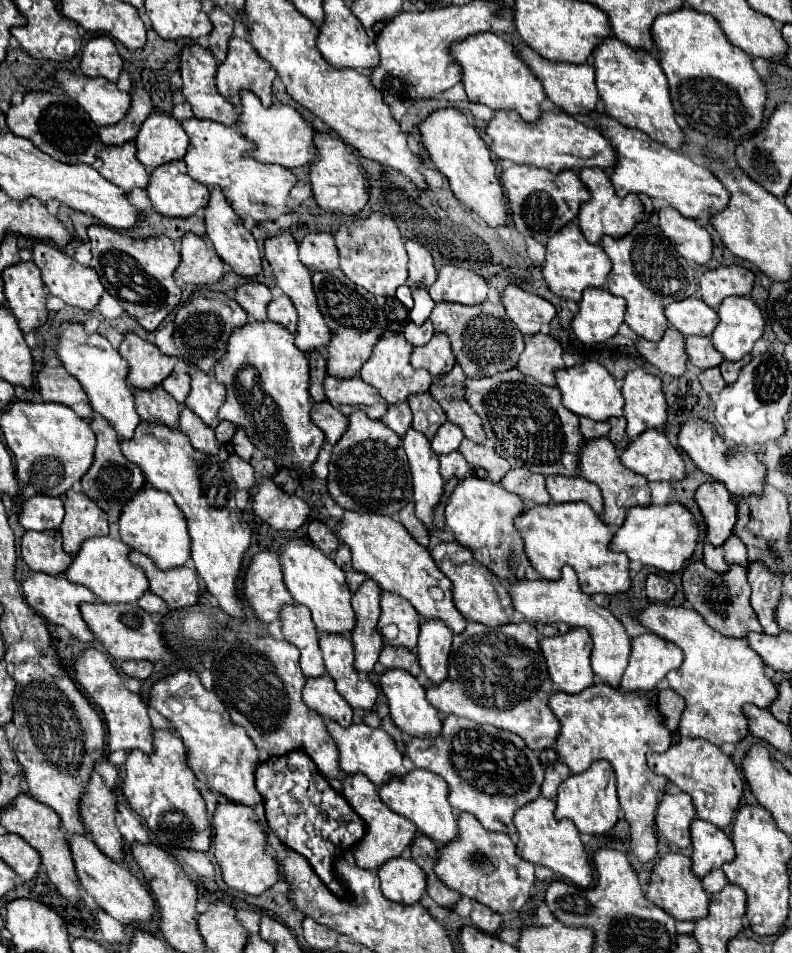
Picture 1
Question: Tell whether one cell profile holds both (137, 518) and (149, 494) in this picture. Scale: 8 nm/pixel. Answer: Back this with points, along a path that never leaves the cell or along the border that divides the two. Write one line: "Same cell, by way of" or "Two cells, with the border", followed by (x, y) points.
Same cell, by way of (136, 506)

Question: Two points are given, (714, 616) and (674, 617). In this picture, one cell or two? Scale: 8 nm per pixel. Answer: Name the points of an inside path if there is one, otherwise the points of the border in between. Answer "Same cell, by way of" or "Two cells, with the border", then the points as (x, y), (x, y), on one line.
Two cells, with the border (688, 606), (693, 607), (699, 612), (705, 619), (705, 622), (711, 628), (717, 630), (717, 632), (723, 634), (723, 636), (746, 639)

